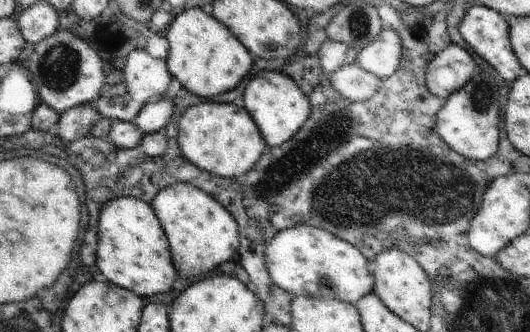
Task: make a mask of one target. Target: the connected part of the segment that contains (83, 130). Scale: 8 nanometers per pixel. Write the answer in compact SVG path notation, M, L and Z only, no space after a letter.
M95 103L73 106L61 113L50 132L65 141L77 141L90 134L93 126L103 118Z

